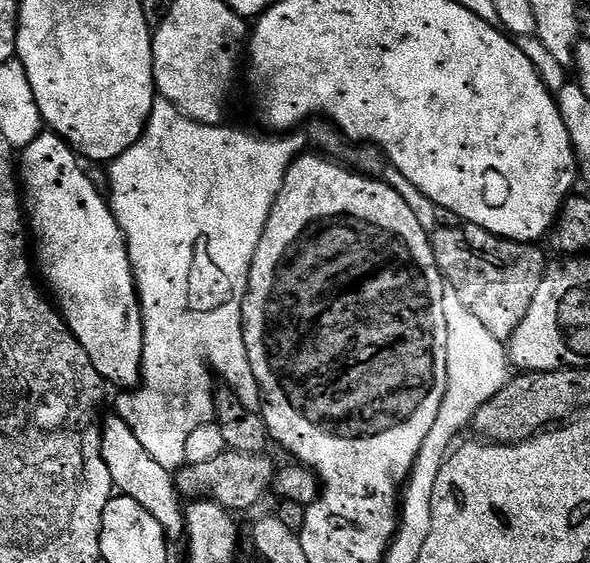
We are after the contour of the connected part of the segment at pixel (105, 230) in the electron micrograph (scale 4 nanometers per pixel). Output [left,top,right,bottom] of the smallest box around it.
[19,134,144,390]

